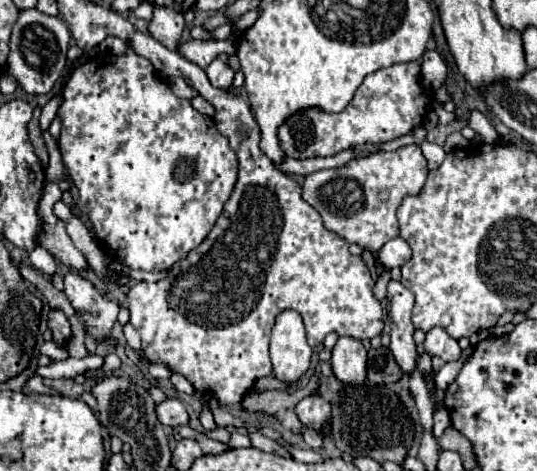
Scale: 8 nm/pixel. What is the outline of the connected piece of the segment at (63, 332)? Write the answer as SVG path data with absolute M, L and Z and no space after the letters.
M62 309L48 311L48 329L52 331L52 343L58 347L66 347L66 343L72 339L72 327Z

